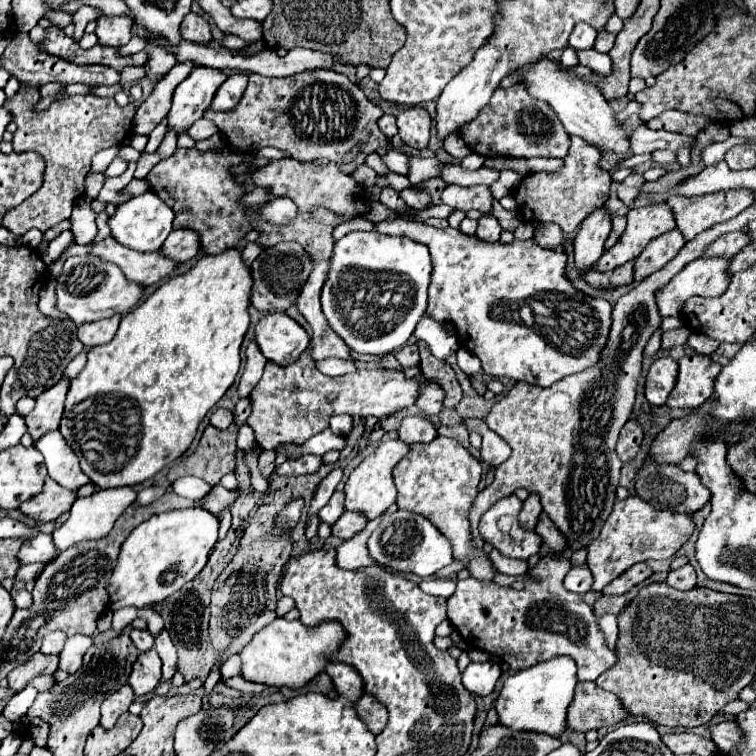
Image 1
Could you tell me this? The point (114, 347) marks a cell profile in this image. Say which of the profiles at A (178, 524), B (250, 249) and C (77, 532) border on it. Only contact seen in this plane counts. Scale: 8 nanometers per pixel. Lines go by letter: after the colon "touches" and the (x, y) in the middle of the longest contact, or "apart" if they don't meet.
A: apart
B: touches (244, 261)
C: touches (115, 487)

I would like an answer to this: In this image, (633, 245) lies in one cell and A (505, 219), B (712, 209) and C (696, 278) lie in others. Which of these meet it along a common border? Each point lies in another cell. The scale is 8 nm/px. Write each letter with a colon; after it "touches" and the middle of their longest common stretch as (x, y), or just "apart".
A: apart
B: touches (672, 213)
C: apart

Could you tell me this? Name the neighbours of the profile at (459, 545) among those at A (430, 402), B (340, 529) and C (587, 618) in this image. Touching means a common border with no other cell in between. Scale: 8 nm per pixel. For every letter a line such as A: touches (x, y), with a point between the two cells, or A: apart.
A: apart
B: apart
C: touches (481, 581)

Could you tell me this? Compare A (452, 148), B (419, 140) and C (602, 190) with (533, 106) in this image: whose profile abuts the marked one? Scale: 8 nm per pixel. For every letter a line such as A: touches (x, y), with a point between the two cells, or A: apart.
A: touches (465, 142)
B: apart
C: touches (569, 147)

